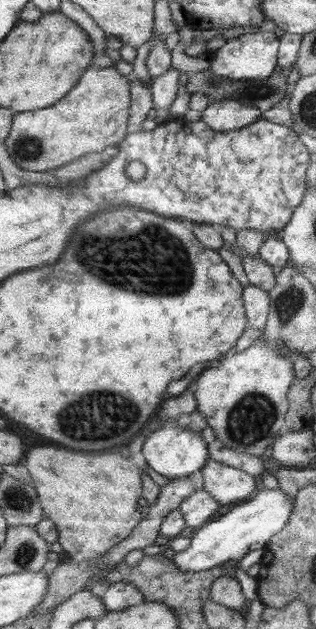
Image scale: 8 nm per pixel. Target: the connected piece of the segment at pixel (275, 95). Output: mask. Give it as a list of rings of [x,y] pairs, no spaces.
[[[276,64],[267,80],[233,80],[203,69],[189,74],[185,91],[190,95],[193,92],[202,92],[209,103],[221,99],[236,100],[242,105],[249,105],[263,112],[286,96],[287,80],[281,74],[281,70],[282,68]]]

